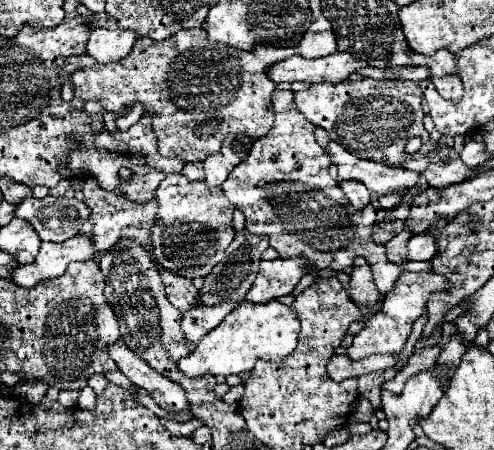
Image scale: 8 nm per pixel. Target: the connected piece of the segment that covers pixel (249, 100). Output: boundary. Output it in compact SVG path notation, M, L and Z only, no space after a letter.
M181 29L163 41L139 37L133 51L125 59L115 63L97 63L75 71L71 79L75 97L81 97L83 101L99 99L105 103L105 111L113 111L117 115L125 115L125 107L133 107L135 99L141 101L145 111L155 111L153 131L159 139L159 153L163 157L179 157L187 163L197 163L217 153L227 133L247 133L253 139L267 135L273 125L271 93L275 91L275 83L269 79L267 71L273 63L285 61L291 55L295 55L293 47L257 45L253 51L241 51L225 43L209 41L205 29Z

